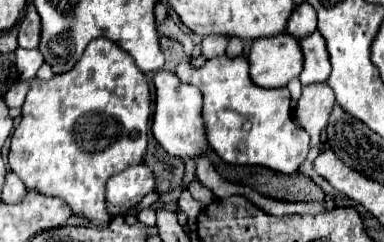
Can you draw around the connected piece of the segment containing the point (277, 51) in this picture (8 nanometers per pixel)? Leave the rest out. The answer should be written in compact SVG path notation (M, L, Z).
M289 34L259 38L249 54L251 80L261 88L283 88L303 70L303 52Z

